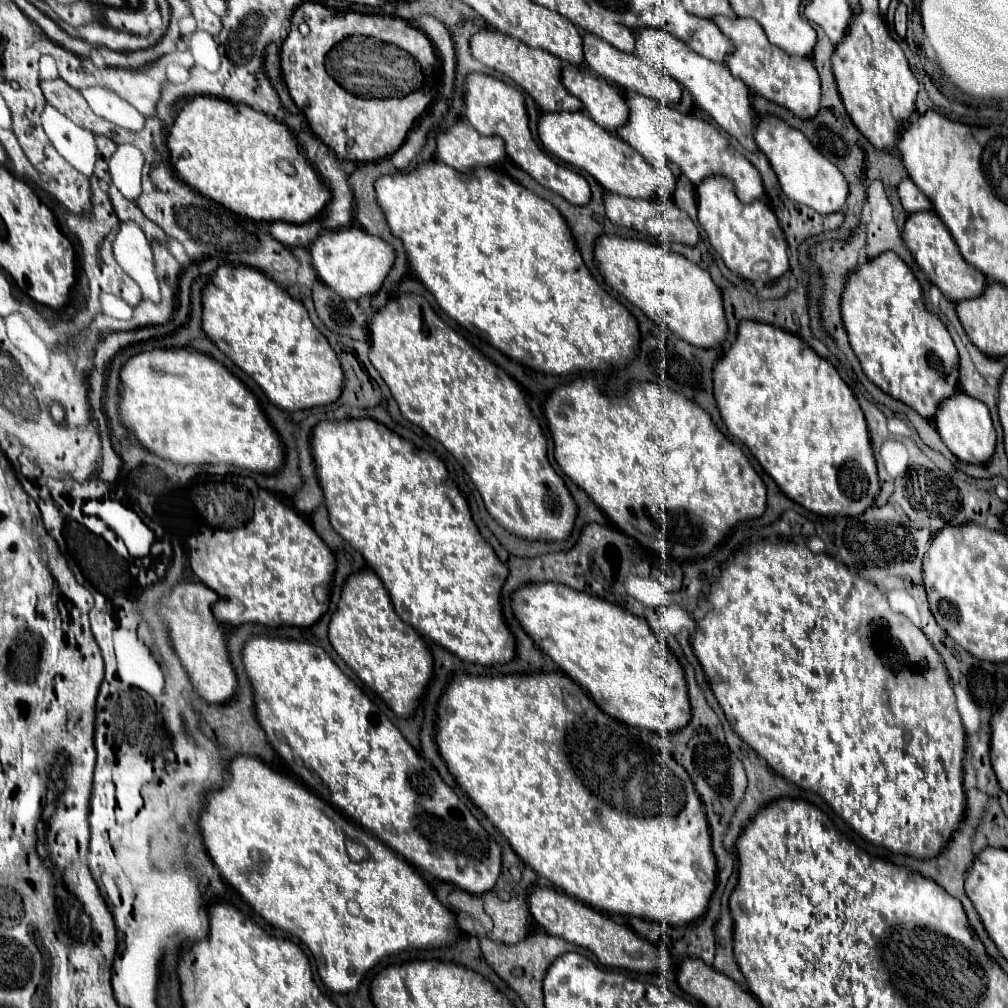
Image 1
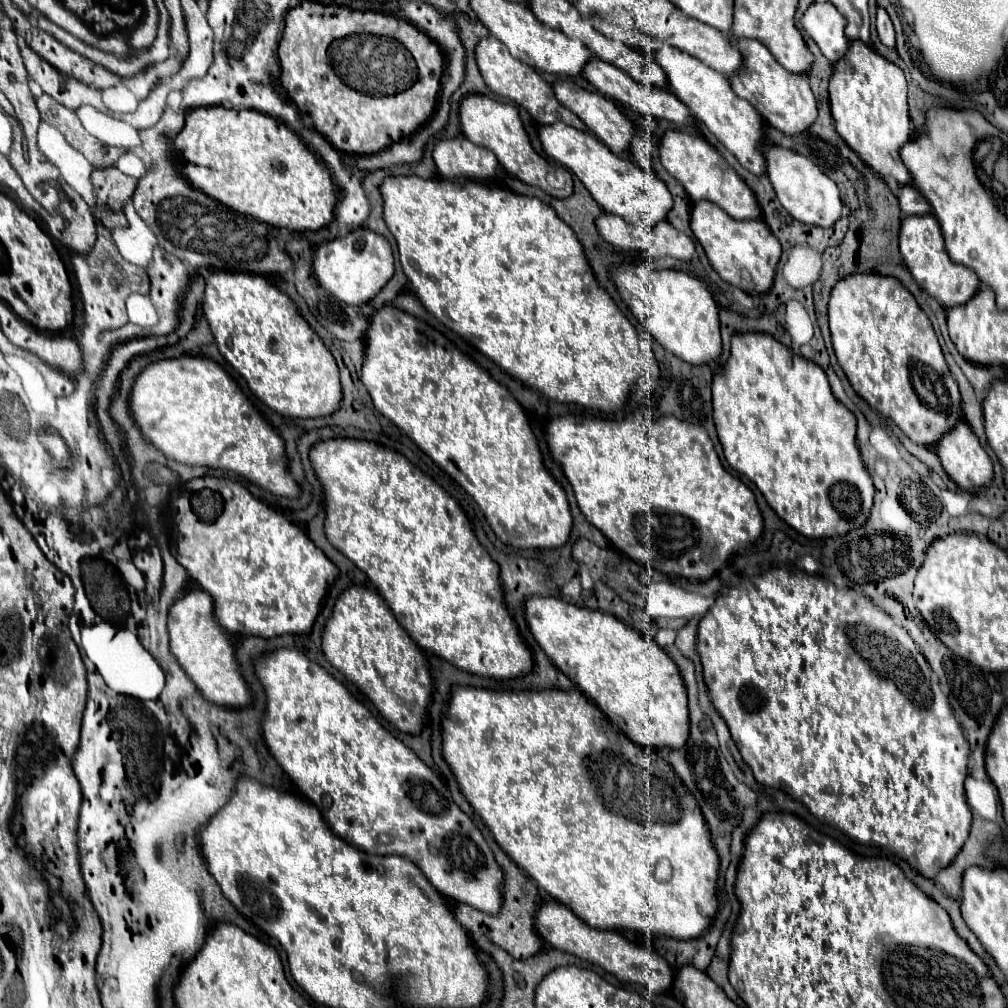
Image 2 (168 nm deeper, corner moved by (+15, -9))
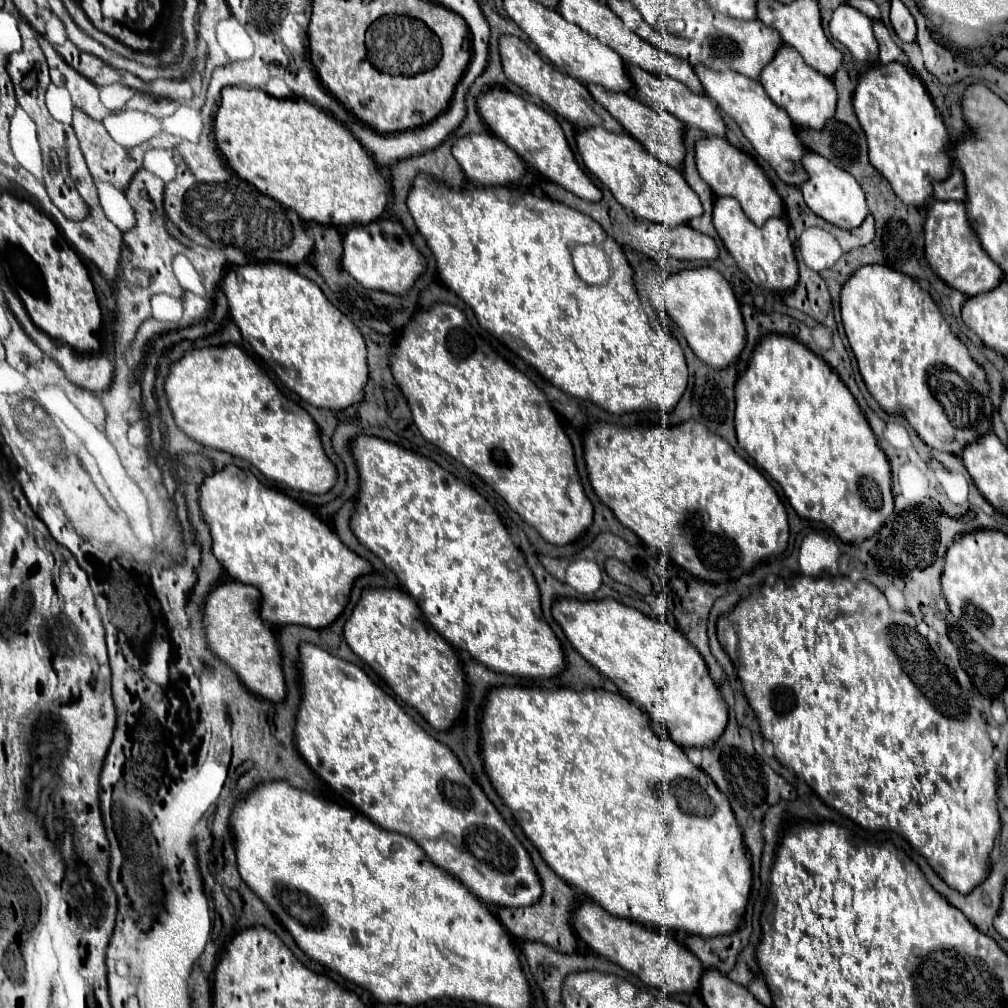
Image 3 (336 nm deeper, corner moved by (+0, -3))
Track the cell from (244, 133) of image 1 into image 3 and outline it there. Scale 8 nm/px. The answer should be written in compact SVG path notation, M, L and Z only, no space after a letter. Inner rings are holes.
M239 86L221 92L221 106L213 120L215 144L229 170L259 192L295 210L303 220L325 226L369 224L379 218L387 204L385 182L363 146L335 118L305 100L277 100L261 90L245 90Z

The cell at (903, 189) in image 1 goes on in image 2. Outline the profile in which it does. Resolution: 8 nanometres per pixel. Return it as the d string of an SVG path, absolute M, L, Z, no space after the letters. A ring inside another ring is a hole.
M898 186L894 194L896 194L896 198L900 202L900 210L904 214L930 214L932 212L930 204L924 200L922 194L918 194L918 190L914 186Z

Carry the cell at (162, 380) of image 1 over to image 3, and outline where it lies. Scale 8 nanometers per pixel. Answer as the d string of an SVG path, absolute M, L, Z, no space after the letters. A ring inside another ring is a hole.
M227 344L223 348L201 348L183 354L181 360L169 366L169 376L165 380L165 396L177 426L195 442L243 458L251 462L265 478L281 482L293 490L325 494L333 488L337 472L323 452L313 418L301 406L287 400L279 392L275 382L265 376L255 364L255 360L249 358L239 346Z

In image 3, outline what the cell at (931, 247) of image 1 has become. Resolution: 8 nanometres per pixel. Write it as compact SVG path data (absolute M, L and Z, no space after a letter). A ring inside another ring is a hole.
M935 200L927 210L923 232L925 232L925 258L929 266L939 278L943 278L949 286L953 286L961 294L975 296L995 288L1001 282L1003 272L999 266L993 264L993 260L983 252L977 238L973 236L963 202Z

